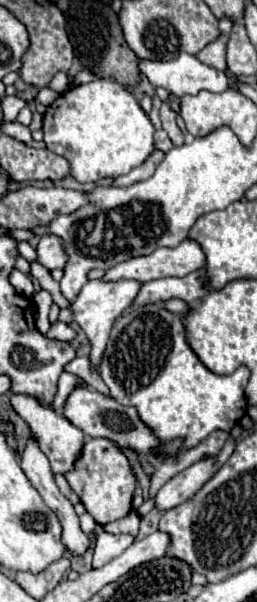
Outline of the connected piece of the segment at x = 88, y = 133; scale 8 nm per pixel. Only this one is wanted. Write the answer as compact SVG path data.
M96 78L58 96L44 114L44 144L64 156L78 182L116 178L140 166L154 150L154 126L130 90L112 78Z

